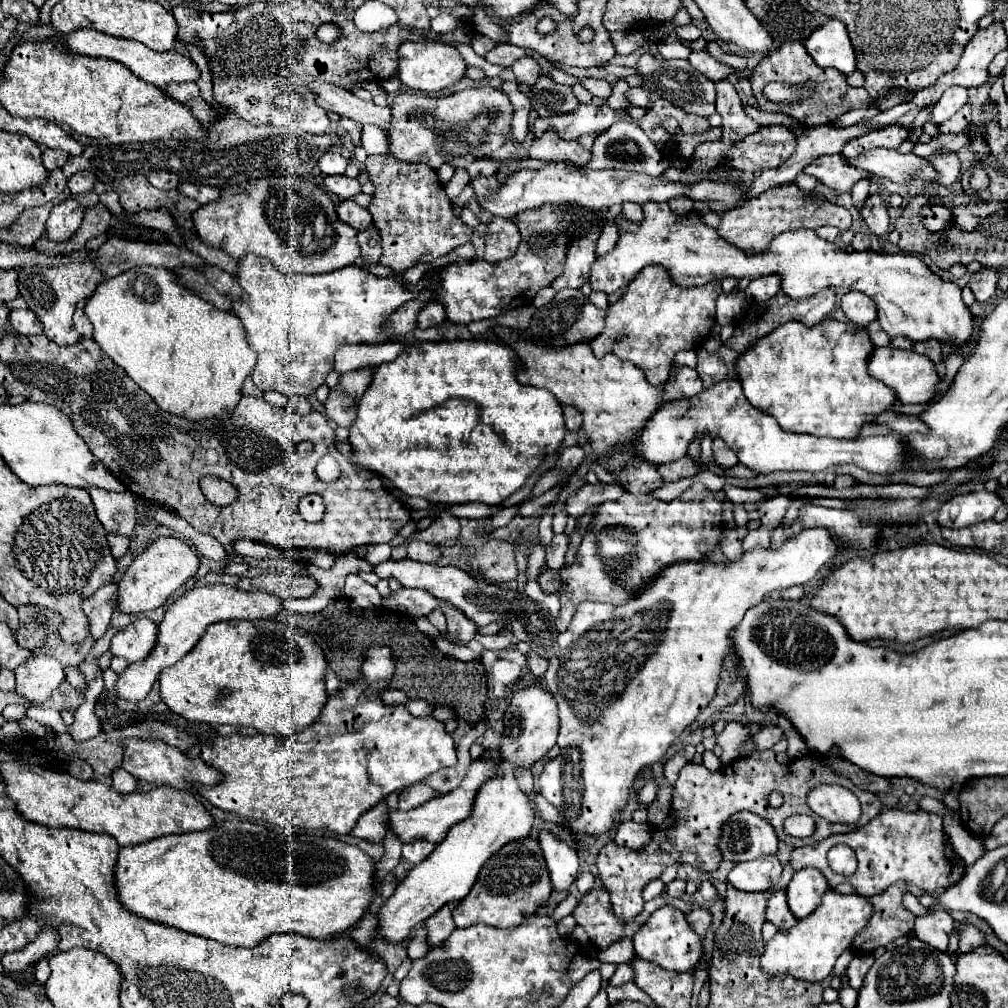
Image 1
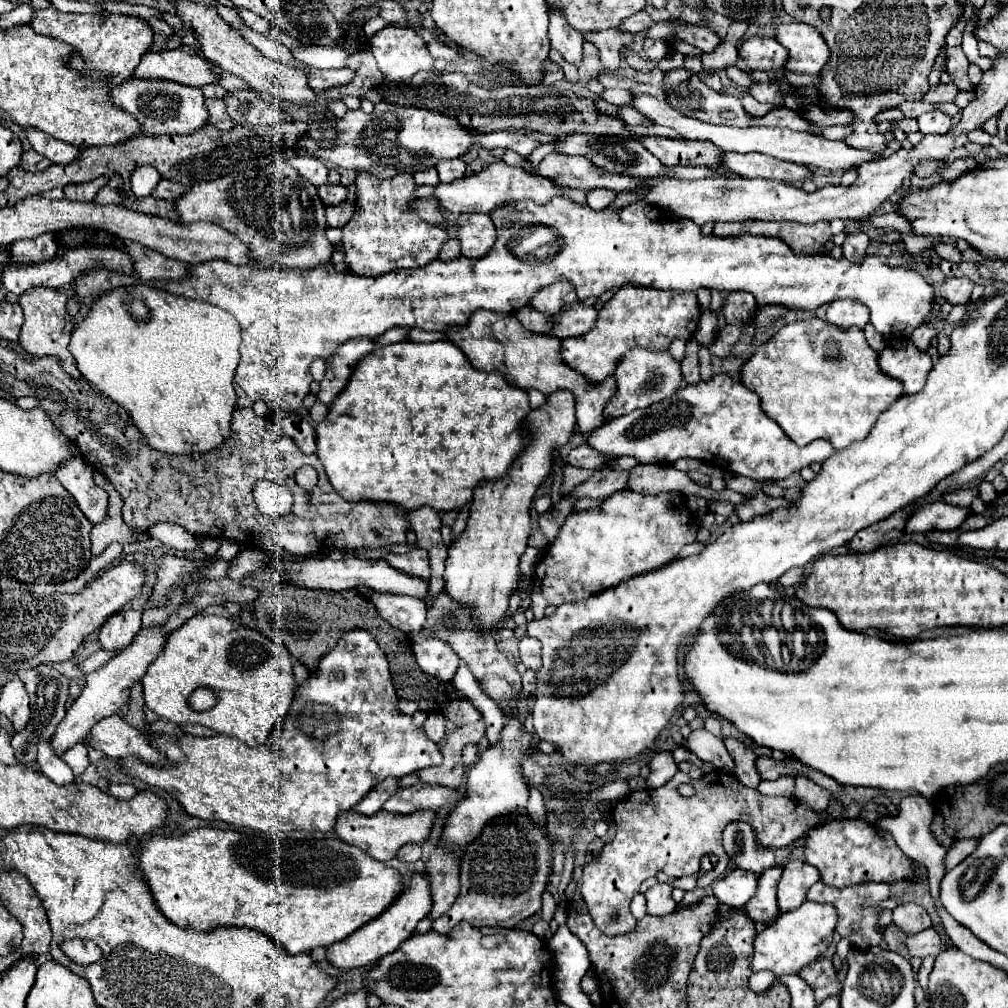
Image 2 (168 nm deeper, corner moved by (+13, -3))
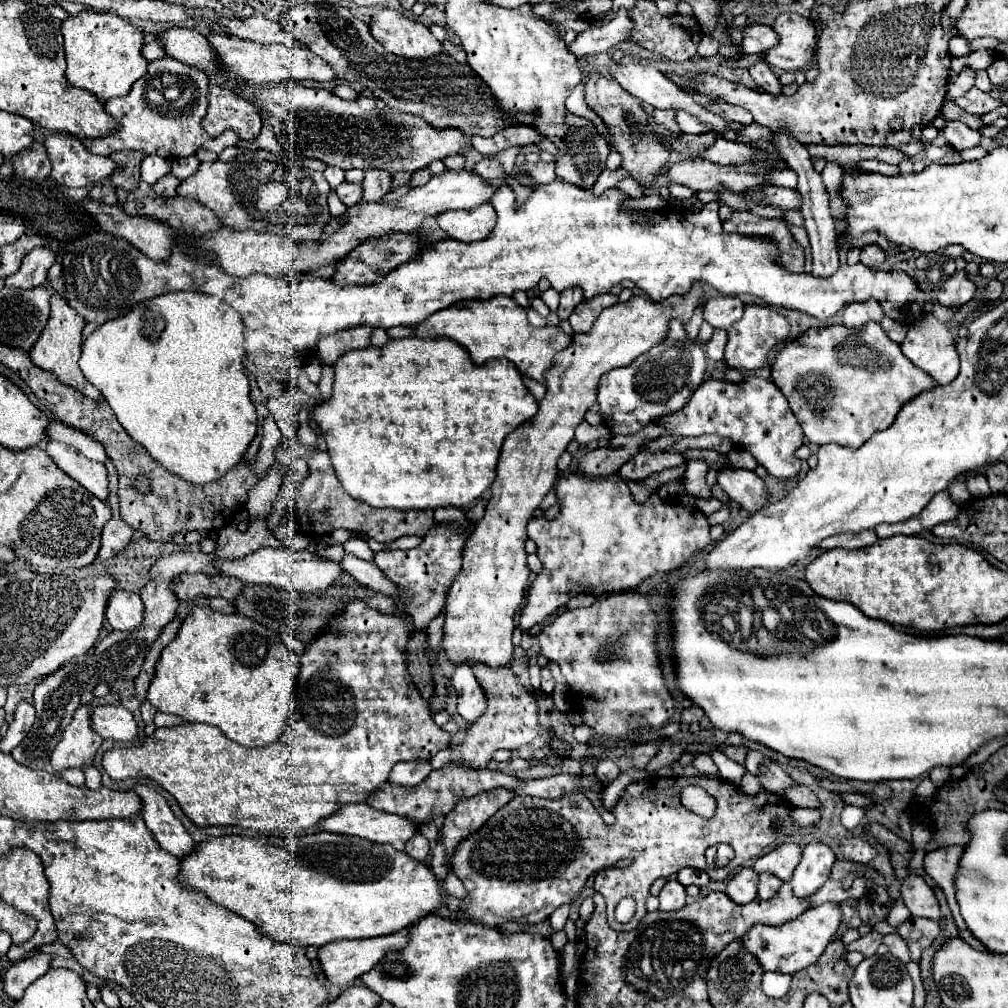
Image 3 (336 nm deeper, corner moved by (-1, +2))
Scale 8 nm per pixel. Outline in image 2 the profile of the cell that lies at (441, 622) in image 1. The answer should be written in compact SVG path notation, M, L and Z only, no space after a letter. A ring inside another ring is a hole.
M373 591L369 599L375 605L377 613L393 627L401 629L403 633L415 635L423 629L427 617L427 605L421 603L421 599L407 595L379 593L379 591Z

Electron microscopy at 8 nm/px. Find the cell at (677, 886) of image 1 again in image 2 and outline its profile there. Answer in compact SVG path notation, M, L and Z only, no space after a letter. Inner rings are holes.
M657 883L645 893L649 915L655 915L655 917L669 915L677 907L677 903L671 897L671 889L673 889L671 883Z

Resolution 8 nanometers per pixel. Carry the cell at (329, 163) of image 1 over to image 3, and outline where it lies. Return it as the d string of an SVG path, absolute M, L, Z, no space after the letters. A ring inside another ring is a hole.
M327 166L323 174L325 174L325 178L327 178L327 182L329 182L331 188L337 188L345 180L345 170L341 170L337 166Z

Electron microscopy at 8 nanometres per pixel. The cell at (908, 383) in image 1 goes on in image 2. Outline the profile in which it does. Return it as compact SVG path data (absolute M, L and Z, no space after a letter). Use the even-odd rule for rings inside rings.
M903 339L903 343L903 349L883 349L879 353L879 365L889 377L905 385L905 393L919 393L933 367L931 355L913 347L909 339Z

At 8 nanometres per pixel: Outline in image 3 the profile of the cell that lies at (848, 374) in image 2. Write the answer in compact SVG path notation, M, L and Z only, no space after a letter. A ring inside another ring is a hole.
M871 322L859 330L845 328L845 326L809 328L799 338L795 338L793 342L787 342L779 350L771 366L771 376L775 386L789 400L789 406L795 418L799 420L805 432L805 438L811 444L817 444L817 446L839 444L847 448L859 448L875 432L887 430L905 402L913 400L923 390L931 390L937 386L931 376L927 376L923 370L907 362L907 358L901 354L899 344L893 342L877 322Z

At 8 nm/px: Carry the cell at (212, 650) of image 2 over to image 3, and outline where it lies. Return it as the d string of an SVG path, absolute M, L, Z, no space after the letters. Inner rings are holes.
M193 606L181 624L177 638L161 652L161 658L155 666L155 678L147 690L147 700L159 712L181 716L187 722L213 724L223 734L227 734L227 738L247 748L269 746L279 738L289 722L297 674L299 658L285 646L281 636L273 636L271 630L263 628L251 618Z

